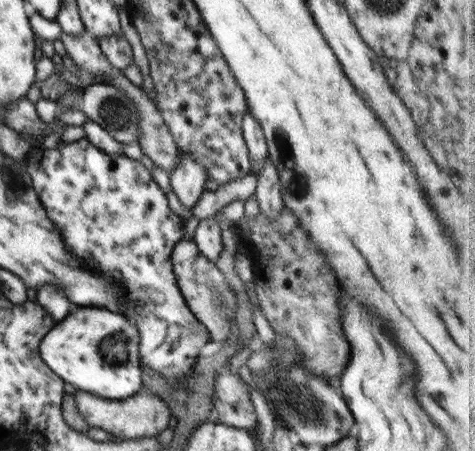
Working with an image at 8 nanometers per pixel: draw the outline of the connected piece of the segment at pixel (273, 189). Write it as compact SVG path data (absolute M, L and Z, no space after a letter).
M269 156L264 159L264 165L257 174L256 198L259 209L270 219L278 217L284 208L282 189L280 189L280 174Z

